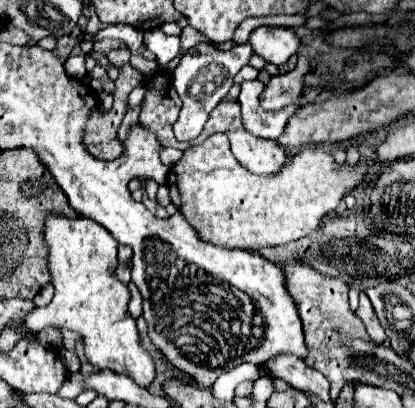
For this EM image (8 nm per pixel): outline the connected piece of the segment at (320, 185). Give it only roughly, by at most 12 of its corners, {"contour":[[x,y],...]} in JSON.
{"contour":[[216,133],[188,147],[172,205],[220,247],[308,237],[370,161],[302,147],[252,175]]}

